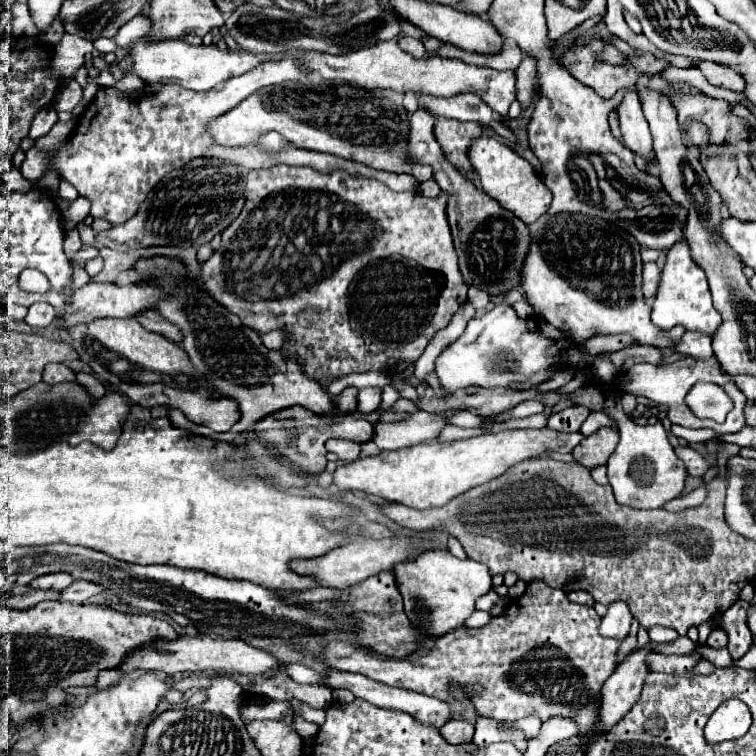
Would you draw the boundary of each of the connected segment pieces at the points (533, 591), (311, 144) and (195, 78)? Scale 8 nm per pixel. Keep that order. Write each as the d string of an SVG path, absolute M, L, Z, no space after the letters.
M531 580L525 594L511 600L501 616L495 616L483 628L455 628L455 632L439 636L435 648L427 656L413 656L407 660L379 660L363 648L355 648L345 642L329 642L317 658L331 668L357 672L375 682L407 688L439 700L447 700L451 694L455 694L457 686L465 688L471 684L481 684L483 694L475 696L473 700L479 714L495 716L497 720L519 720L535 712L541 716L541 720L551 716L567 716L579 724L579 738L585 738L585 732L591 730L597 722L599 690L613 672L615 652L621 644L621 640L599 634L599 620L599 614L591 606L573 604L563 590L543 584L543 580Z
M303 76L303 80L291 80L277 86L261 88L249 98L245 98L239 106L235 106L231 112L219 116L209 124L209 132L213 140L221 146L253 146L263 132L279 132L283 140L297 148L315 150L333 154L351 162L365 164L375 170L383 172L395 172L395 174L411 174L419 184L433 178L433 168L415 164L409 160L409 118L407 110L401 104L403 98L399 98L397 92L391 90L363 90L347 82L335 82L335 80L311 80L309 76Z
M139 40L131 54L133 58L133 72L147 84L161 82L161 84L181 84L183 88L195 90L195 92L207 92L215 88L219 82L229 80L231 76L241 76L249 72L251 68L257 68L259 64L267 60L281 60L285 54L253 54L243 48L239 50L219 50L217 44L201 44L193 46L183 40L165 40L165 42L143 42Z

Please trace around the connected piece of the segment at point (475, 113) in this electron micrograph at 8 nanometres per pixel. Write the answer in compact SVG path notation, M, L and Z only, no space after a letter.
M457 94L451 98L435 98L435 96L421 96L421 106L427 108L435 116L455 118L461 122L479 122L483 126L489 126L493 132L503 136L507 142L517 142L515 134L505 126L503 118L495 114L479 96L475 94Z

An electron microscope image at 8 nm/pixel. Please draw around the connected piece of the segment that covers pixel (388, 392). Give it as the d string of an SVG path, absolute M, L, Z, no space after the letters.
M389 384L389 386L385 386L385 388L383 388L383 402L381 402L379 410L393 406L397 400L399 400L399 392L397 392L397 390L395 390L391 384Z

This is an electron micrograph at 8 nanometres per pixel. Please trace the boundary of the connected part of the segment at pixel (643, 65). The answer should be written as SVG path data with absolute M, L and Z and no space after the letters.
M593 38L593 40L589 40L587 44L577 46L577 48L569 50L569 52L565 52L565 54L561 56L561 64L563 64L577 80L581 80L585 86L593 88L593 90L595 90L599 96L603 96L603 98L613 98L617 90L635 86L639 74L649 74L649 76L653 76L653 74L663 72L663 70L669 66L669 62L659 60L659 58L655 58L651 52L641 52L641 50L637 50L637 54L635 54L633 58L631 58L629 54L625 54L627 62L625 62L623 66L613 66L613 64L607 64L607 62L599 60L599 52L601 52L601 50L603 50L603 40Z

